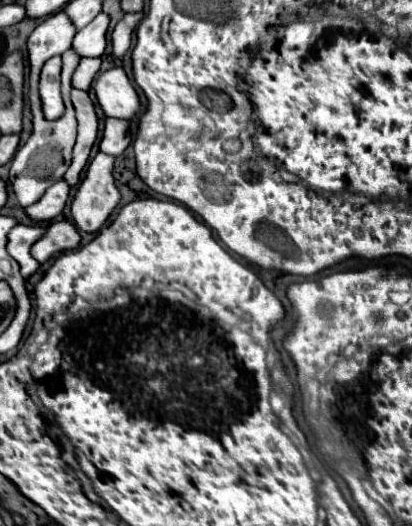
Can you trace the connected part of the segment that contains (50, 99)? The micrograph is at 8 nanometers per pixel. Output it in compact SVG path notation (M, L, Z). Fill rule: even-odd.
M53 56L49 62L45 62L41 70L41 82L39 82L43 112L45 118L51 120L59 118L65 112L61 90L59 90L59 78L61 78L61 56Z

